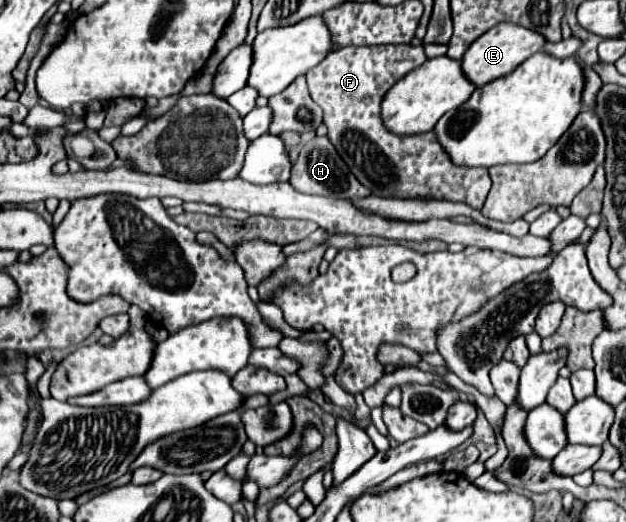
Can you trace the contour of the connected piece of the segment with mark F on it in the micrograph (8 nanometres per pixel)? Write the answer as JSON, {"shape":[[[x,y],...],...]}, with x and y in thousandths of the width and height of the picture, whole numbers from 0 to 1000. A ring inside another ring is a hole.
{"shape":[[[553,88],[527,100],[508,130],[498,130],[489,142],[492,176],[518,211],[524,268],[556,314],[559,330],[575,345],[575,352],[591,360],[594,372],[636,379],[709,379],[741,387],[767,402],[786,352],[780,322],[728,318],[690,249],[639,261],[617,249],[610,238],[607,195],[613,192],[613,180],[642,146],[677,119],[681,103],[674,88]]]}

